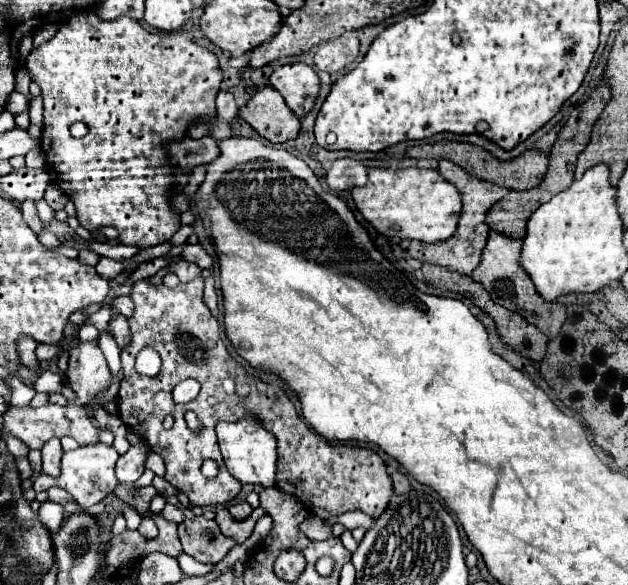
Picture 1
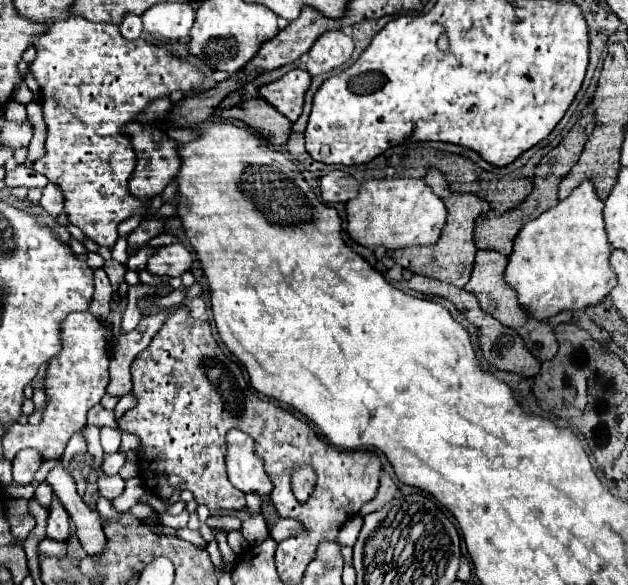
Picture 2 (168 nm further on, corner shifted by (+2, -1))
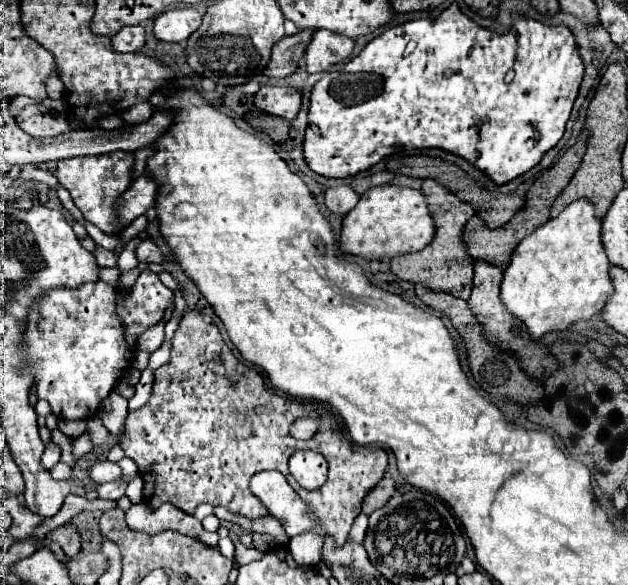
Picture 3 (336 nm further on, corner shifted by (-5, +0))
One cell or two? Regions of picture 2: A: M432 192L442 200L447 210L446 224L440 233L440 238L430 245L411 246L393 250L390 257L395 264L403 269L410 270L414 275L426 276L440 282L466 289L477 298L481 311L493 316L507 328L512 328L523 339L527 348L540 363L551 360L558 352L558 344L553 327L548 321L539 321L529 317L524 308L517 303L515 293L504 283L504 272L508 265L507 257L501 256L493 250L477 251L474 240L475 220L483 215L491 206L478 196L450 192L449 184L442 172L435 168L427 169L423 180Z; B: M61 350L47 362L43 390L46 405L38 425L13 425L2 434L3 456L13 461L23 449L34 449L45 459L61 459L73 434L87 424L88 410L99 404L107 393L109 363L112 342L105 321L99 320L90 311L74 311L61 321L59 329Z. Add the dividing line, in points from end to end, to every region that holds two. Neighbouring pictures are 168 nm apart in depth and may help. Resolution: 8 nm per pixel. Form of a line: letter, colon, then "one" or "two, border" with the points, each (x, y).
A: two, border (477, 251), (474, 256), (471, 274), (464, 286), (465, 288)
B: one

